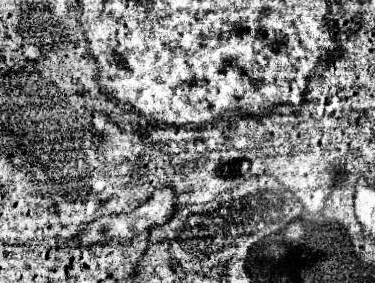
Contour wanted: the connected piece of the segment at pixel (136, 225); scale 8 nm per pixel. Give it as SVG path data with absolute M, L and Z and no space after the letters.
M158 189L144 205L136 207L132 213L108 215L86 225L80 233L82 245L92 245L96 241L124 237L132 239L154 225L168 223L176 213L176 197L172 189Z

